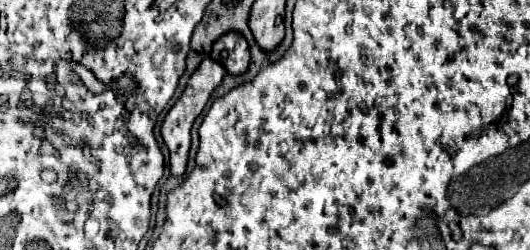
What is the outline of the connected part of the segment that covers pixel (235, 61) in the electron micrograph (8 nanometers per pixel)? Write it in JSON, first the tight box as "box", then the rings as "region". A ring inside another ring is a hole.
{"box":[211,32,249,74],"region":[[[227,32],[213,44],[211,58],[223,64],[229,74],[243,74],[249,66],[247,40],[237,32]]]}

